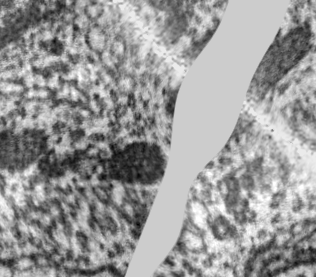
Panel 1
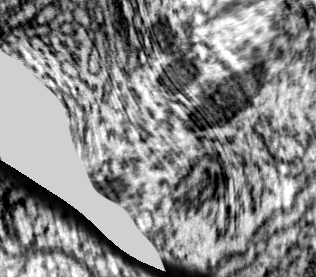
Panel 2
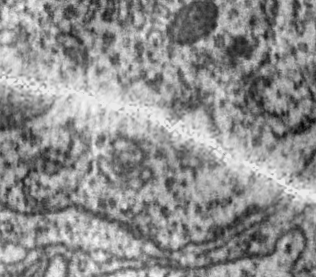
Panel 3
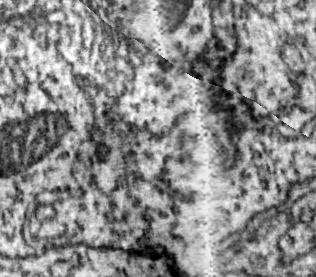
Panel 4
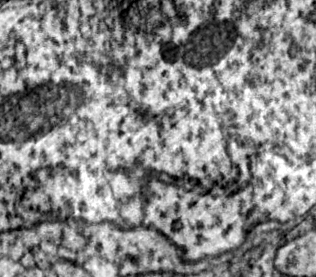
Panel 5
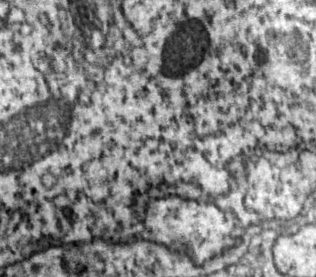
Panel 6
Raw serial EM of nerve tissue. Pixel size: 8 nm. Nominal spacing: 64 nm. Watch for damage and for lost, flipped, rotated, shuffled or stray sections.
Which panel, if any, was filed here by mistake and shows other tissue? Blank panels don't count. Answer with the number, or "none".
none

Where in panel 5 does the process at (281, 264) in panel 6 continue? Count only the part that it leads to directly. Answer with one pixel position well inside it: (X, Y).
(304, 257)

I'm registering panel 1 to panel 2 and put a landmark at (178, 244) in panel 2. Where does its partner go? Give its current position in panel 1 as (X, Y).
(244, 227)

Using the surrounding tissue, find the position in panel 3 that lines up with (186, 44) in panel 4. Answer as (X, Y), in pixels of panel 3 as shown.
(216, 49)

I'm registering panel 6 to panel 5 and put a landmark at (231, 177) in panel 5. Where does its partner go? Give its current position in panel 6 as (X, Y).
(219, 186)

